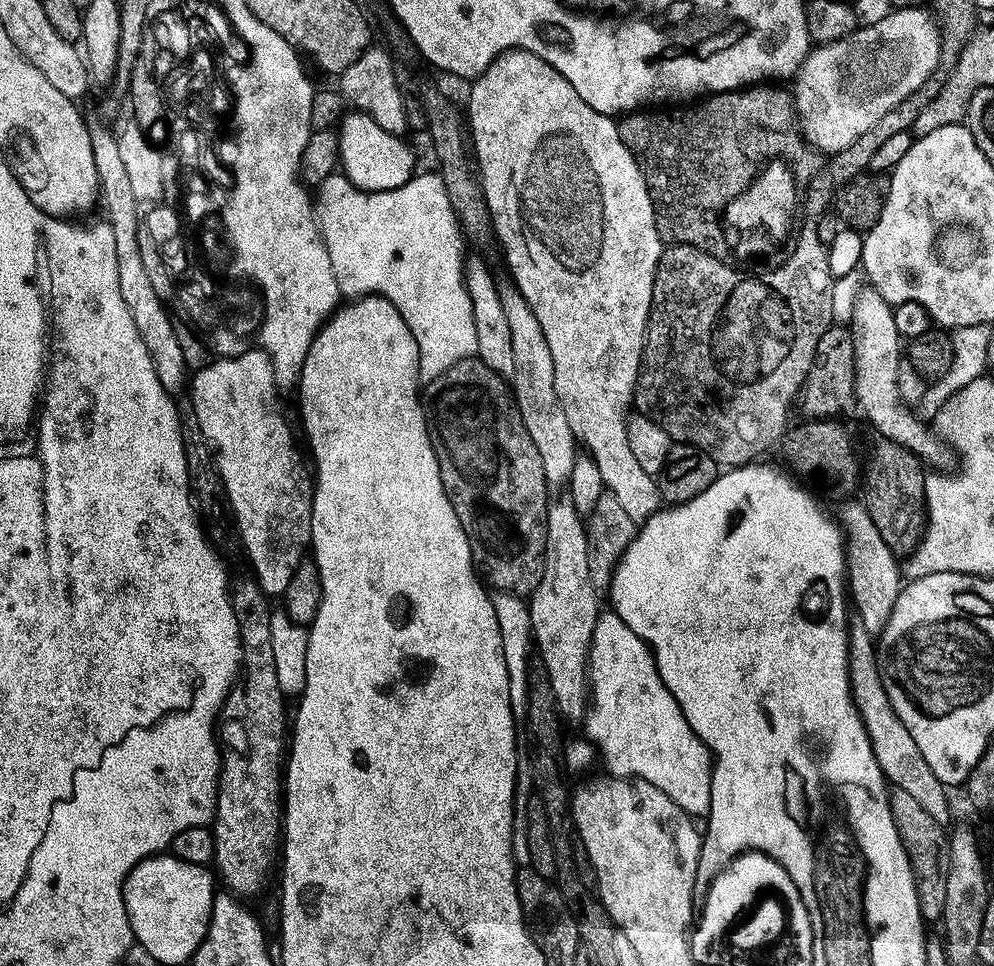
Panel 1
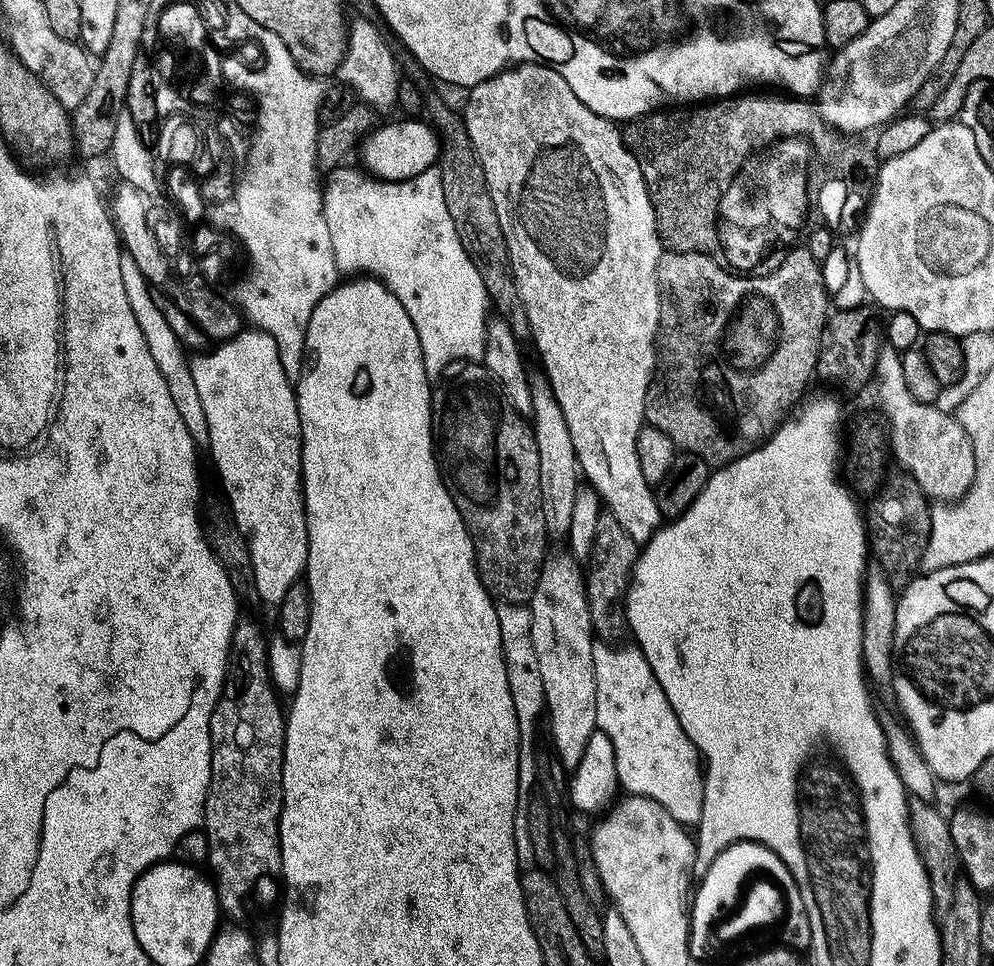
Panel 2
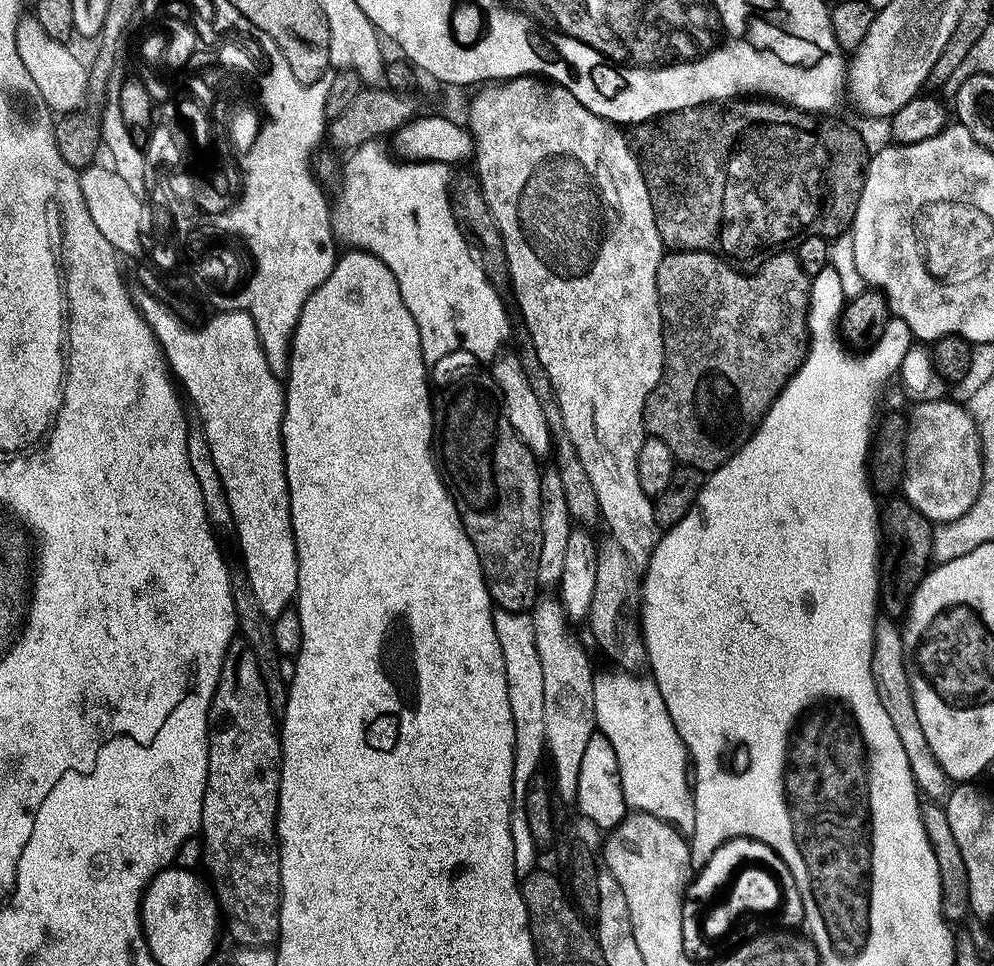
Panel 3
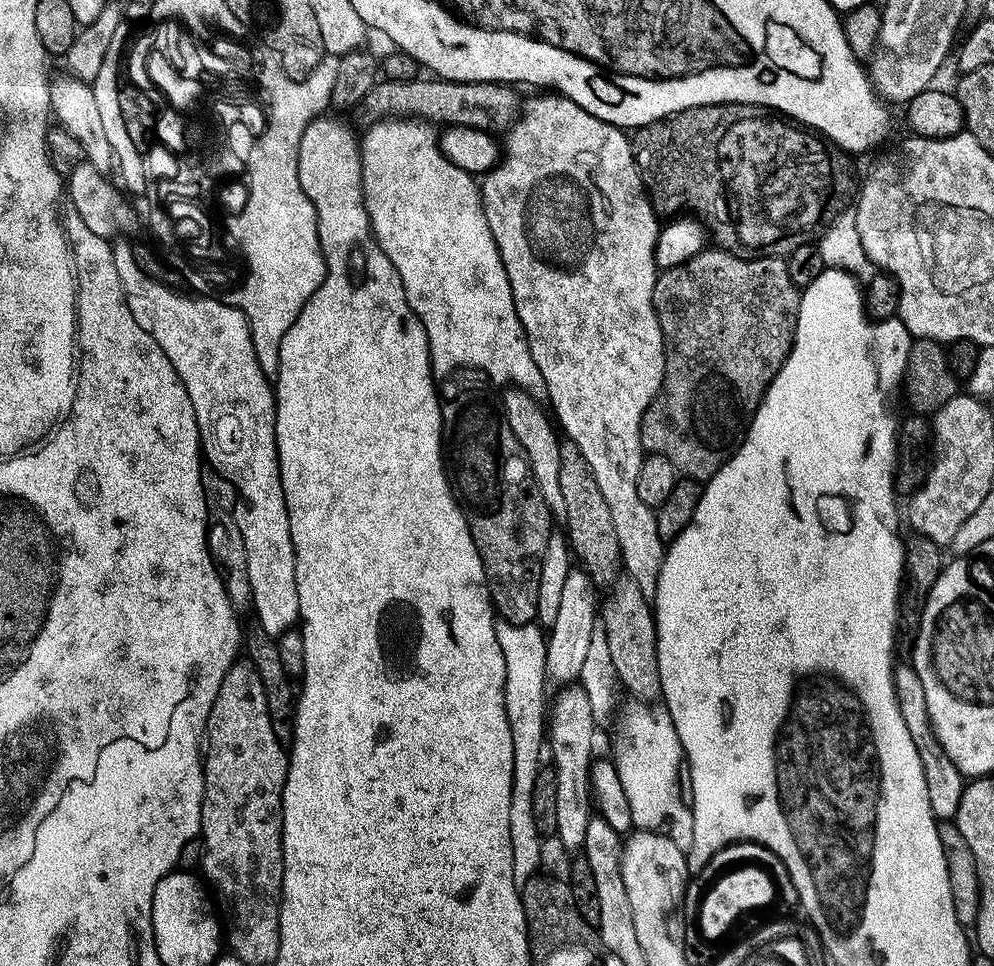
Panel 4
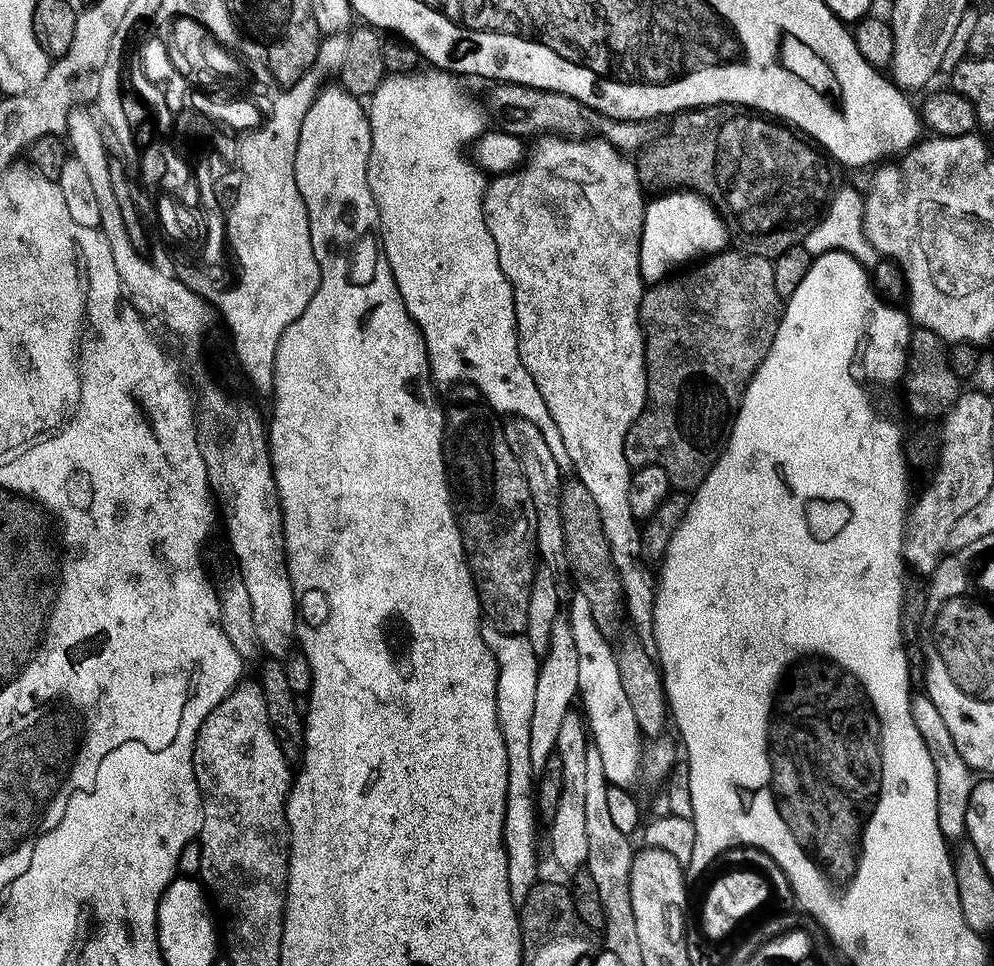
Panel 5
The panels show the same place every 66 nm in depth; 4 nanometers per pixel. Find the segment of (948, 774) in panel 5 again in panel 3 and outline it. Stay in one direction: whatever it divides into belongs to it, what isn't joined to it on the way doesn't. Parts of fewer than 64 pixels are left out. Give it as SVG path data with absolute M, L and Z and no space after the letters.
M877 619L874 650L872 651L872 673L876 689L882 698L882 706L886 706L886 714L889 715L890 722L893 723L894 730L897 731L898 738L902 741L902 748L910 762L917 789L927 799L943 799L949 793L950 781L930 750L926 733L922 730L922 722L918 722L918 710L914 708L908 668L904 665L904 633L895 619Z

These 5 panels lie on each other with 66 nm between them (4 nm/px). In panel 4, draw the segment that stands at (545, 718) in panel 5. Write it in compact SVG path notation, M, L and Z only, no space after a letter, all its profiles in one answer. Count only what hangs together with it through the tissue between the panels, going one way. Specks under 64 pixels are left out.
M573 567L572 571L568 572L565 585L562 586L558 615L548 630L544 672L551 683L554 681L558 686L566 686L579 677L582 662L588 658L588 650L594 639L592 623L595 625L598 620L596 593L598 588L582 567Z

